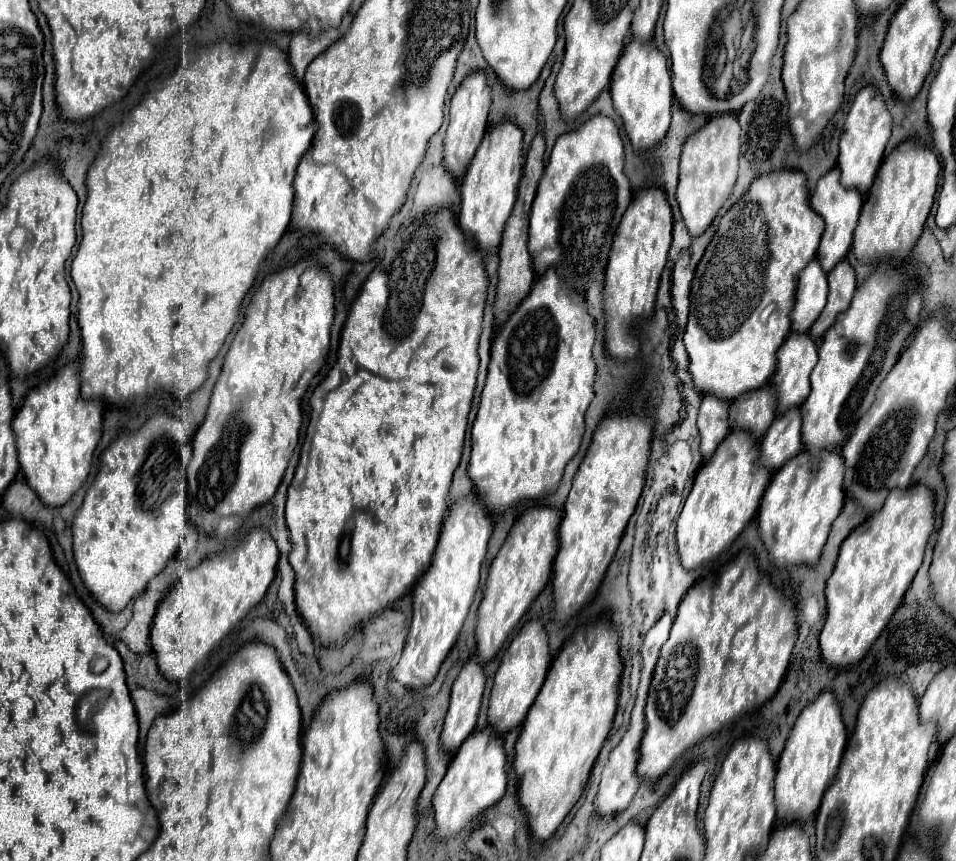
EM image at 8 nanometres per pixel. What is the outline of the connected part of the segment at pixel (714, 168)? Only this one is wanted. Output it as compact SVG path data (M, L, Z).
M736 114L712 116L696 134L692 134L692 138L688 138L688 142L684 142L676 200L690 236L700 236L710 226L722 204L728 200L736 182L738 156L740 126Z

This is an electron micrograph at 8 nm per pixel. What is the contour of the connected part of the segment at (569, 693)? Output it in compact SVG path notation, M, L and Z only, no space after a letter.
M602 618L602 622L586 626L582 633L576 632L552 660L546 682L540 694L536 696L536 702L532 704L522 726L522 734L516 742L514 770L520 782L518 796L520 804L528 814L530 830L538 840L550 838L562 824L566 814L572 810L572 806L578 802L584 784L588 782L590 770L600 754L600 748L604 746L610 734L614 714L618 708L618 684L622 676L622 660L618 654L620 632L614 624L610 624L610 620Z

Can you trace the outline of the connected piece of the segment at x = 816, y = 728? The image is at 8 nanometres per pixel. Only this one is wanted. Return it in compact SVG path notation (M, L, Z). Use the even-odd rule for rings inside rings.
M826 690L800 712L780 754L774 788L778 824L804 822L816 814L824 790L836 776L844 748L846 748L846 726L840 716L840 706L834 694Z

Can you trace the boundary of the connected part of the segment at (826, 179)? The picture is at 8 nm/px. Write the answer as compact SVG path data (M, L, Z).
M836 166L818 180L816 190L810 198L810 204L826 222L822 242L820 242L820 248L818 248L818 254L816 254L820 266L826 272L830 272L832 266L836 266L848 254L848 250L852 246L854 228L856 228L856 222L858 222L858 216L860 216L860 210L862 210L862 202L864 202L864 196L856 188L844 188L840 184L840 170Z

